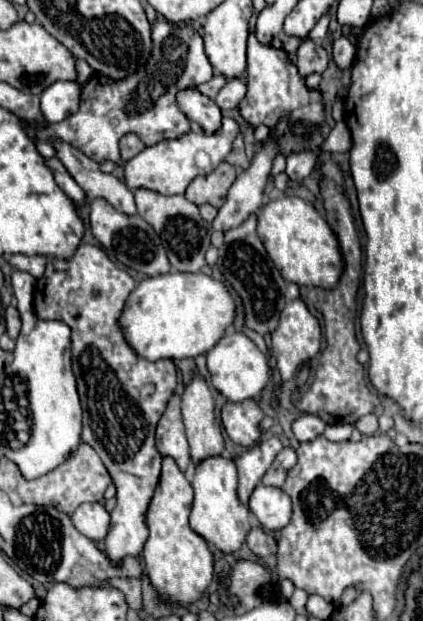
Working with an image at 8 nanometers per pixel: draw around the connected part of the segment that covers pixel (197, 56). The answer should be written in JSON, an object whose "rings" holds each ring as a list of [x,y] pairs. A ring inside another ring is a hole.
{"rings":[[[159,18],[151,28],[155,48],[143,70],[117,82],[105,78],[103,74],[93,74],[83,86],[79,110],[63,122],[45,122],[45,130],[37,132],[35,136],[39,140],[47,140],[53,136],[61,138],[95,162],[117,162],[119,138],[129,132],[137,134],[149,146],[157,144],[163,138],[177,138],[189,132],[191,122],[175,106],[175,94],[185,86],[199,86],[211,80],[213,66],[203,50],[203,40],[195,28],[172,26],[163,18]],[[181,44],[185,44],[185,52],[181,52]],[[167,48],[175,48],[175,52],[167,54]]]}

